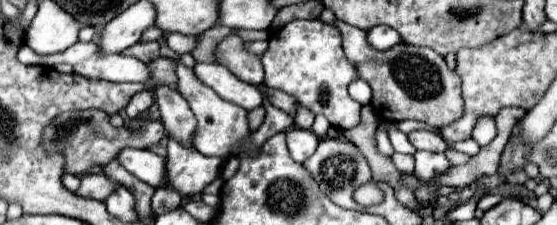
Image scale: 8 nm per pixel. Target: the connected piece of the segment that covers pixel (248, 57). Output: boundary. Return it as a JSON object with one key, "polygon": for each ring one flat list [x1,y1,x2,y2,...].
{"polygon":[[237,34,227,36,215,50,215,62,229,68,239,80,259,86,263,82,263,66,259,56,245,52,243,40]]}

